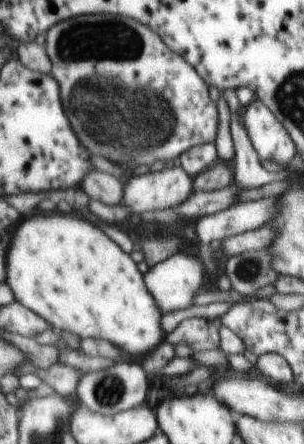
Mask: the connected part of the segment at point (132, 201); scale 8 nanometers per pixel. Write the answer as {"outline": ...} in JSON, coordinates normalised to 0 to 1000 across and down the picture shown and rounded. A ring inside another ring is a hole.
{"outline":[[[546,369],[530,383],[487,387],[428,405],[411,421],[411,462],[431,464],[451,482],[490,477],[490,473],[539,473],[579,464],[595,464],[609,450],[622,450],[632,439],[638,401],[622,396],[609,383],[589,374]]]}

